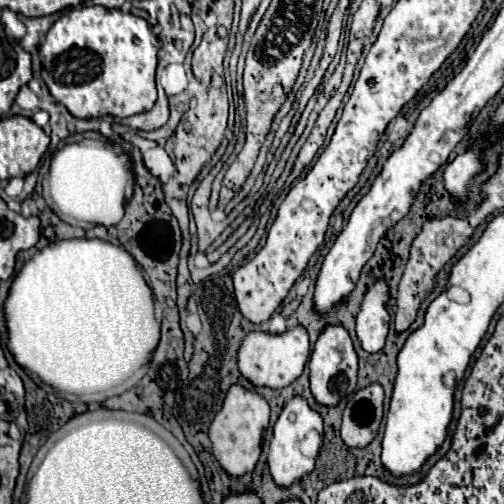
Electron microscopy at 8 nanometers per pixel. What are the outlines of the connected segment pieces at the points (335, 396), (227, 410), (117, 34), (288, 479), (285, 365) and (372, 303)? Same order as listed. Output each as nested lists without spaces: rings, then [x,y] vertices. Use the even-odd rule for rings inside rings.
[[[330,324],[320,332],[320,336],[314,344],[308,368],[310,368],[310,390],[320,404],[334,406],[340,402],[340,398],[354,392],[356,372],[358,372],[358,356],[354,352],[352,338],[342,324]]]
[[[232,384],[226,392],[226,398],[222,402],[220,412],[214,416],[210,424],[210,440],[214,446],[214,456],[218,458],[220,466],[232,474],[232,476],[242,476],[250,472],[258,458],[260,458],[260,446],[262,446],[262,434],[268,428],[268,418],[270,418],[270,406],[260,396],[258,392],[246,390],[240,384]]]
[[[104,6],[70,8],[46,34],[44,46],[40,46],[42,80],[50,94],[62,102],[72,116],[122,118],[146,112],[154,106],[154,72],[160,40],[148,26],[149,14],[138,8],[131,11],[133,14],[126,14]]]
[[[296,394],[282,408],[282,412],[280,412],[280,416],[278,416],[276,424],[274,424],[274,434],[272,434],[272,442],[270,442],[270,450],[268,450],[270,474],[272,474],[272,478],[274,478],[274,482],[278,486],[290,486],[294,480],[298,480],[304,474],[312,472],[316,458],[308,458],[300,450],[300,442],[306,438],[306,434],[310,430],[318,430],[318,434],[322,436],[322,416],[316,410],[310,408],[306,398]]]
[[[296,326],[282,334],[252,330],[244,336],[242,346],[238,350],[238,368],[252,384],[280,390],[292,384],[302,374],[308,356],[310,356],[310,344],[308,344],[308,332],[304,326]]]
[[[378,280],[370,292],[366,292],[360,312],[356,316],[356,334],[366,352],[378,352],[384,348],[388,324],[390,324],[390,312],[388,312],[388,300],[390,300],[390,288],[386,280]]]

